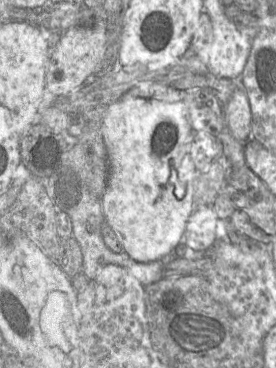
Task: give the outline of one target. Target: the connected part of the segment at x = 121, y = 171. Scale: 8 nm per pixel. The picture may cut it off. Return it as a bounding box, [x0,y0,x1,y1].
[98,97,199,262]

